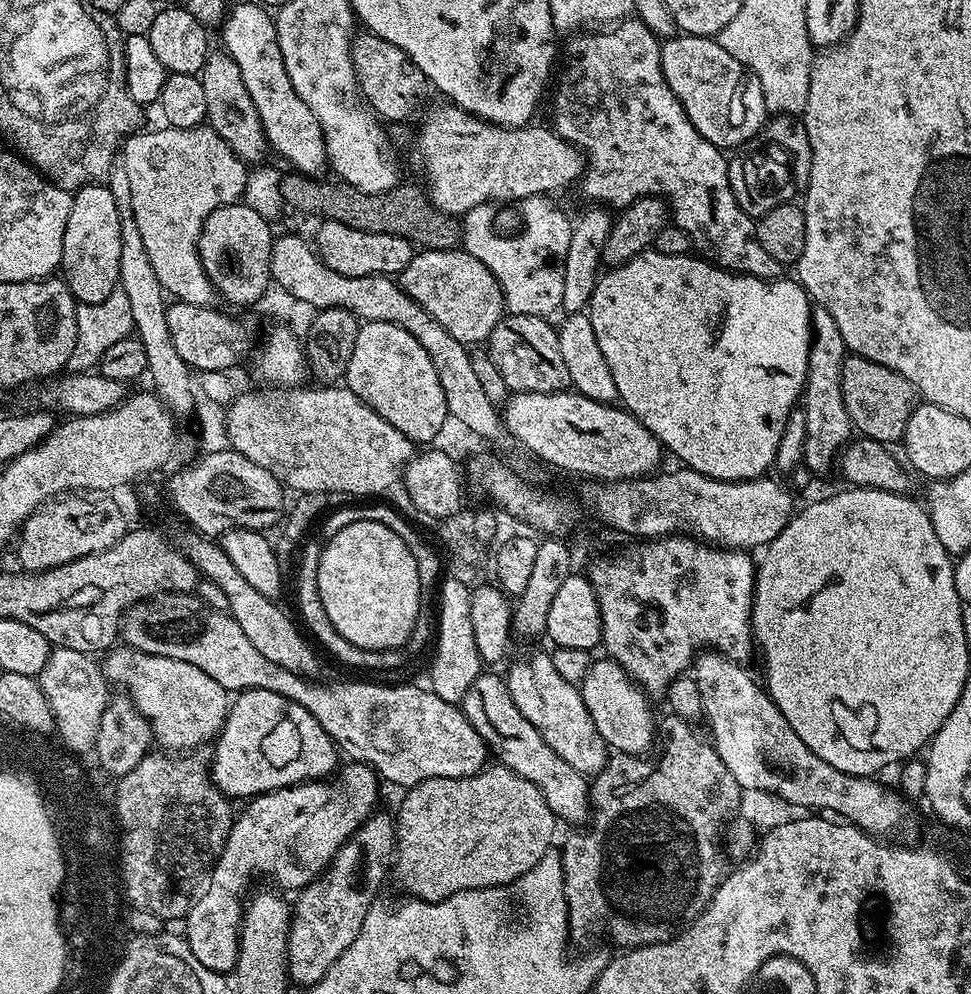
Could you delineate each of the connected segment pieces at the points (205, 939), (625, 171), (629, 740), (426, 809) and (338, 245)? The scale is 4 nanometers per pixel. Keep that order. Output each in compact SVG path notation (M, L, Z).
M348 762L345 765L345 768L343 765L339 769L338 775L331 782L305 782L273 792L261 792L259 796L253 796L245 803L248 805L241 816L239 813L233 819L226 846L209 872L198 899L192 903L192 909L182 921L182 935L188 941L190 950L194 950L194 958L198 958L202 966L225 974L235 969L240 953L240 920L244 916L244 905L249 895L248 887L255 876L265 876L284 888L304 888L318 879L324 869L332 863L339 848L377 811L376 799L380 796L382 784L376 771L359 762Z
M625 18L615 25L611 30L588 30L583 34L576 34L571 37L568 44L568 96L560 96L552 104L551 127L566 142L580 149L586 157L584 175L578 181L578 188L584 191L588 202L599 202L612 210L625 208L630 202L634 202L643 196L662 196L668 202L670 209L671 223L677 224L682 230L688 232L692 240L692 247L703 259L713 263L717 268L727 268L728 271L763 280L775 280L781 275L782 266L772 255L766 254L762 242L756 237L756 220L738 206L738 198L734 198L734 190L730 190L730 178L728 177L729 157L719 148L715 148L698 130L694 130L694 122L686 114L682 102L670 90L666 78L662 74L662 62L660 61L661 41L642 21L635 18Z
M593 659L590 674L586 674L586 682L579 685L586 710L590 710L590 718L594 718L594 726L598 726L598 734L602 734L609 749L624 756L639 757L644 754L640 752L646 751L652 744L652 708L648 705L649 697L617 660L603 659Z
M485 766L478 774L467 776L466 778L430 778L429 780L422 781L420 784L416 784L403 793L404 801L401 802L400 809L394 812L394 819L396 821L394 880L396 876L397 882L408 891L405 893L409 897L417 900L438 902L439 900L450 898L450 894L458 894L462 890L511 886L516 883L518 878L522 878L522 874L526 874L526 870L533 868L553 847L552 839L556 836L558 821L556 815L550 810L550 806L546 806L546 798L542 798L542 790L538 790L538 786L534 786L534 782L514 774L514 770L503 766L492 767Z
M325 219L324 225L316 232L314 247L330 270L338 270L338 274L347 276L390 276L395 277L406 266L410 266L414 255L411 240L398 234L378 234L366 230L354 230L337 220Z

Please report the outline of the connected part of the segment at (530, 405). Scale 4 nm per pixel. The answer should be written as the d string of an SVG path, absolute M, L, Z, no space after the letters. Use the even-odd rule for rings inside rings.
M575 390L509 395L502 419L515 441L525 444L538 459L564 472L588 476L584 478L592 482L638 480L661 467L662 445L627 408L591 400Z

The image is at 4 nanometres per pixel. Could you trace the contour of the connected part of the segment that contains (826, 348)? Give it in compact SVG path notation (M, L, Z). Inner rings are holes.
M819 306L812 308L812 342L808 345L808 373L804 379L802 393L802 407L806 414L806 446L802 464L813 474L833 471L838 457L844 451L845 444L849 443L854 429L850 422L850 414L846 414L846 402L842 398L842 366L844 357L849 355L846 342L842 342L842 333L834 323L834 317L826 309Z

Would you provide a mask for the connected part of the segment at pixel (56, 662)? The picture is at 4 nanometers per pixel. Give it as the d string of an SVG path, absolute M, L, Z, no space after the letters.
M53 647L38 677L42 694L50 702L55 735L60 735L59 743L71 752L94 749L102 714L110 699L110 681L103 667L92 660L95 659L87 652Z

